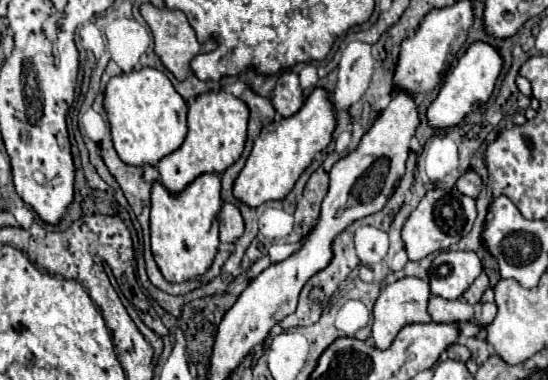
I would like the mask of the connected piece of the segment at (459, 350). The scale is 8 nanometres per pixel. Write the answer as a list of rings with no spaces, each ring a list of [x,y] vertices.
[[[452,344],[448,350],[446,350],[448,358],[452,360],[458,360],[458,362],[466,362],[470,358],[470,350],[464,346],[464,344]]]

